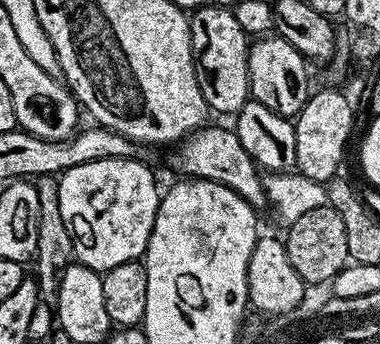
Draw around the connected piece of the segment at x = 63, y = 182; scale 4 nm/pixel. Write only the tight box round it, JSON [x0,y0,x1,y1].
[58,158,159,272]

